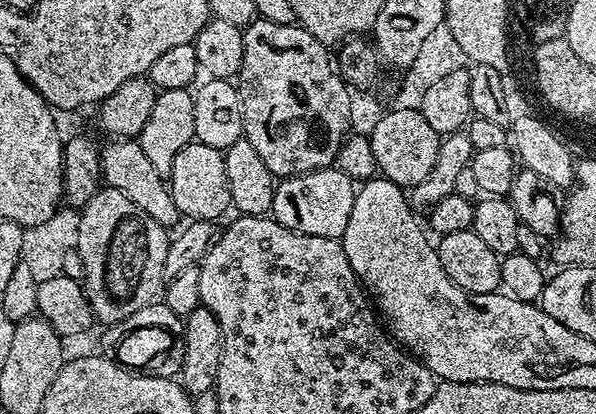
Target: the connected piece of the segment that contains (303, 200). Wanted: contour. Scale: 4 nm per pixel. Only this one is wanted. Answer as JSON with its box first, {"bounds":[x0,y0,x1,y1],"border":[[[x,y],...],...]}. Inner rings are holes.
{"bounds":[272,166,355,240],"border":[[[336,166],[325,167],[321,171],[312,171],[306,175],[294,175],[291,179],[280,180],[273,189],[272,218],[282,223],[287,229],[298,231],[304,235],[327,237],[340,240],[347,229],[347,221],[351,218],[351,205],[355,194],[354,180],[349,179]]]}

